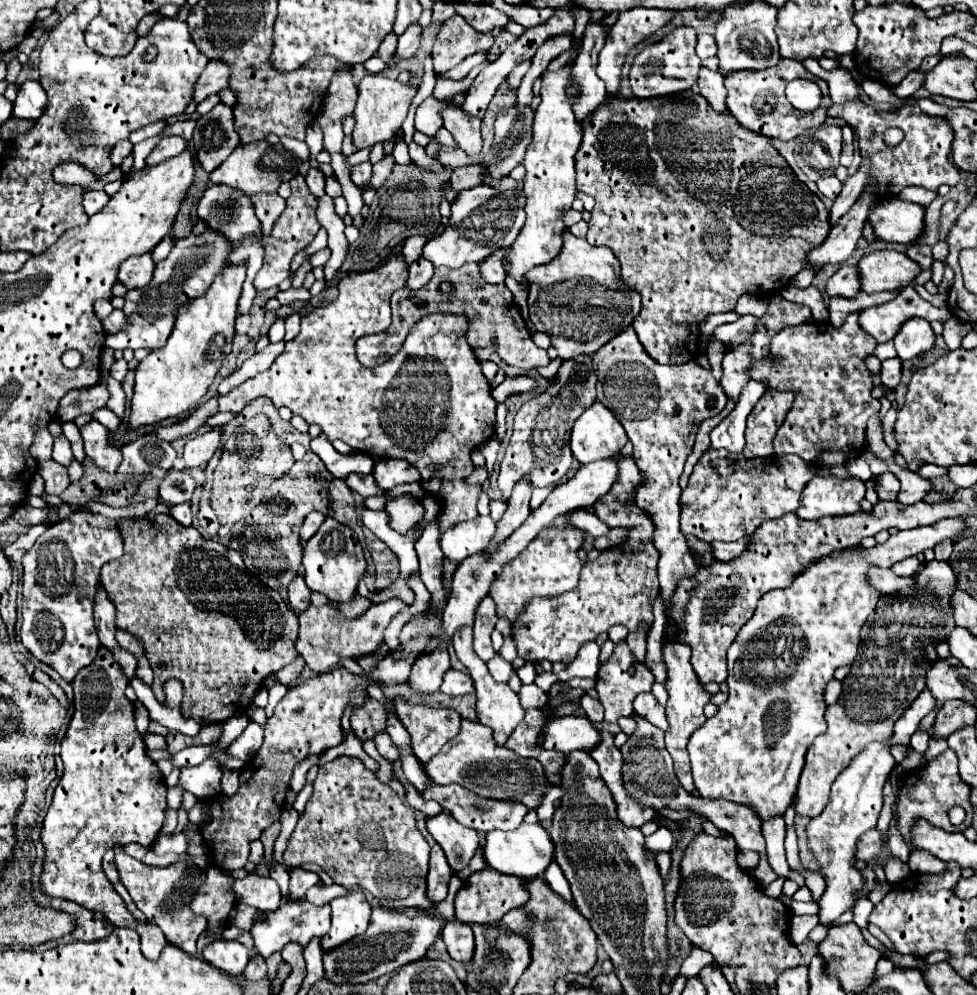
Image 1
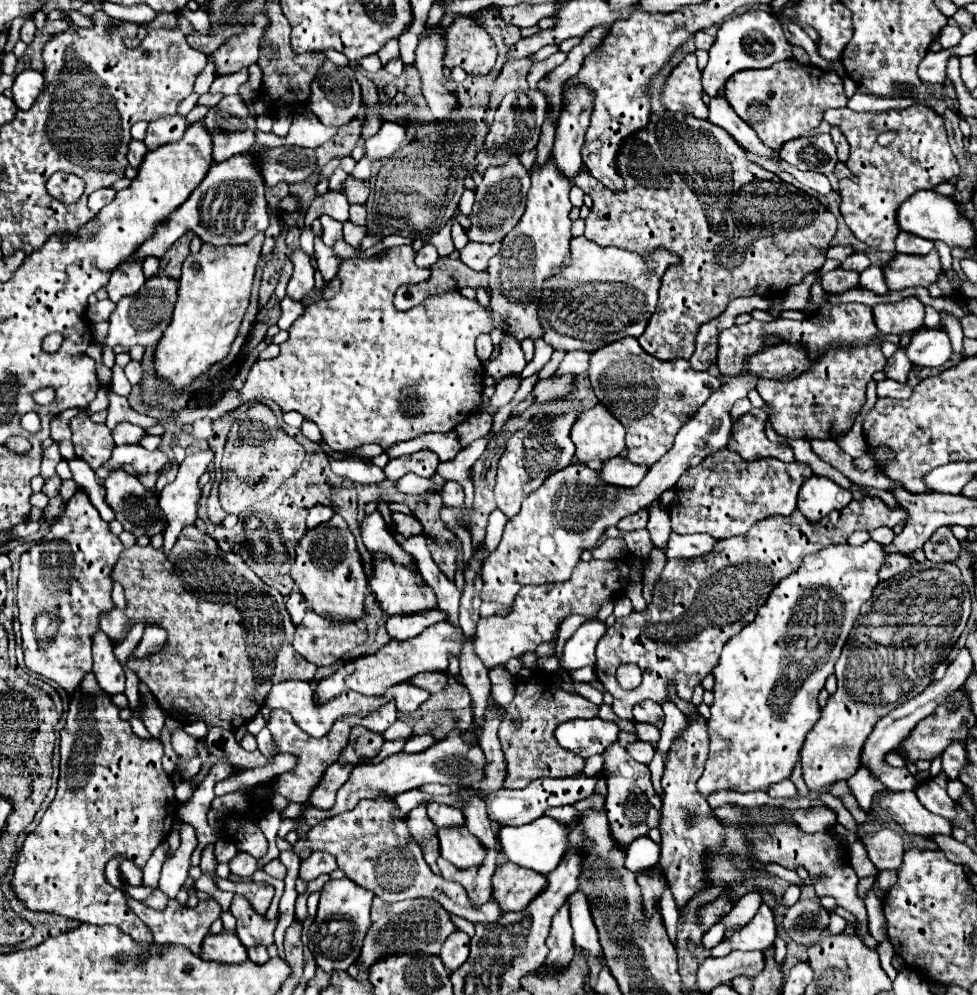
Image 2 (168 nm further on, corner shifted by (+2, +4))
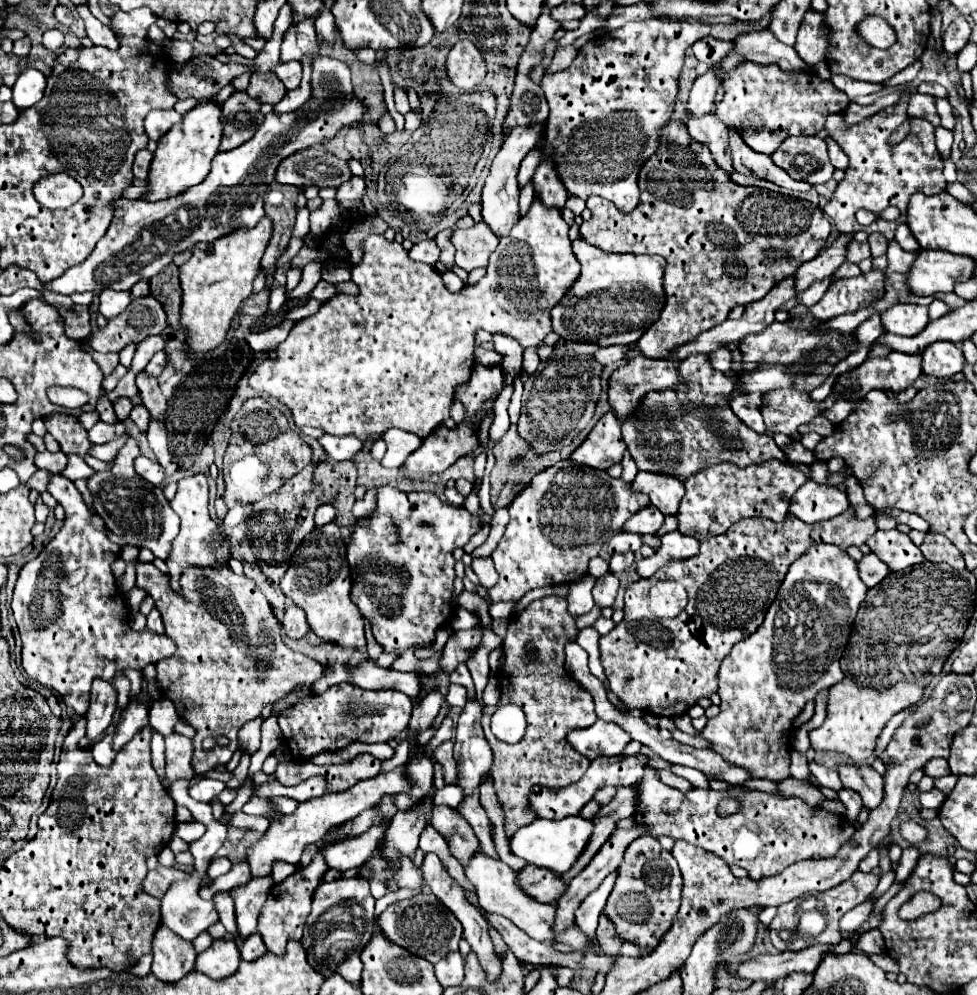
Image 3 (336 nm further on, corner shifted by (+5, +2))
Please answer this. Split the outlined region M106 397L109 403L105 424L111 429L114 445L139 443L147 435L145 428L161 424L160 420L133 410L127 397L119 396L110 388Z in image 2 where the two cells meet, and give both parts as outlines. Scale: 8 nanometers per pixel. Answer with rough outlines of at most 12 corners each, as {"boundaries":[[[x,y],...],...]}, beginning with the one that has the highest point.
{"boundaries":[[[110,388],[105,424],[109,429],[128,422],[144,429],[160,420],[133,410],[127,397]],[[123,422],[111,429],[114,445],[139,443],[146,430]]]}

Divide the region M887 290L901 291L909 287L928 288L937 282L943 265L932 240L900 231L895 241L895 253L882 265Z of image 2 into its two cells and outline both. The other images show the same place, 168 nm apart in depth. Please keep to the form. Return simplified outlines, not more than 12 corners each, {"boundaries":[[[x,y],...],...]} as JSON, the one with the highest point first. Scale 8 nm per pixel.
{"boundaries":[[[900,231],[895,252],[926,255],[932,240]],[[895,252],[882,272],[889,291],[937,282],[943,265],[926,255]]]}

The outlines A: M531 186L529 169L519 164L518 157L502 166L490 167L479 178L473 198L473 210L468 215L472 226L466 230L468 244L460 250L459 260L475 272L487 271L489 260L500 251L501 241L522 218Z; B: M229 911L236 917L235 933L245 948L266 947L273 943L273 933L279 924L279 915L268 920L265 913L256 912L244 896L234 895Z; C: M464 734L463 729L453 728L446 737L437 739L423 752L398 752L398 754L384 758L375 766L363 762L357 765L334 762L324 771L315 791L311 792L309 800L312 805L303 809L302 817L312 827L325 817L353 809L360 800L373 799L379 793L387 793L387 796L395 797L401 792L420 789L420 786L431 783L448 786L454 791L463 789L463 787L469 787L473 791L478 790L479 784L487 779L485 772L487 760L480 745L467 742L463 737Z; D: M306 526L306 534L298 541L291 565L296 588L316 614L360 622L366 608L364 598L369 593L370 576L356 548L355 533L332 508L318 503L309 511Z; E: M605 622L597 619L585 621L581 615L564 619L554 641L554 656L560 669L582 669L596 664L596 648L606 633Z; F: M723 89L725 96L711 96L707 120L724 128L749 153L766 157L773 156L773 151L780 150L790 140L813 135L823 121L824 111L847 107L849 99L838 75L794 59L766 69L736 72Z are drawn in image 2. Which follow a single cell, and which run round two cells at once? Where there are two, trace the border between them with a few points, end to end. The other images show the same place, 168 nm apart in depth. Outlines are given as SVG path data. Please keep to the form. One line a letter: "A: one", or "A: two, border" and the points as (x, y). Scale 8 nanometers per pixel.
A: two, border (469, 242), (485, 243), (500, 242)
B: one
C: two, border (355, 765), (347, 779), (338, 789), (335, 801), (328, 810), (319, 809), (312, 805)
D: two, border (334, 515), (320, 522), (307, 530)
E: two, border (585, 621), (563, 645), (561, 659), (563, 669)
F: two, border (725, 96), (731, 108), (772, 151)

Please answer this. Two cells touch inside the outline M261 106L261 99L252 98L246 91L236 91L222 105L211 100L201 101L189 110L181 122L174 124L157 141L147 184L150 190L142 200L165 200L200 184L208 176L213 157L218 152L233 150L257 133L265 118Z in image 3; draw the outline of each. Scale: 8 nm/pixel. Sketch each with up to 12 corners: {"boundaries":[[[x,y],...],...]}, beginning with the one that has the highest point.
{"boundaries":[[[236,91],[223,102],[220,151],[257,133],[261,99]],[[201,101],[157,141],[142,200],[200,184],[220,152],[222,105]]]}

